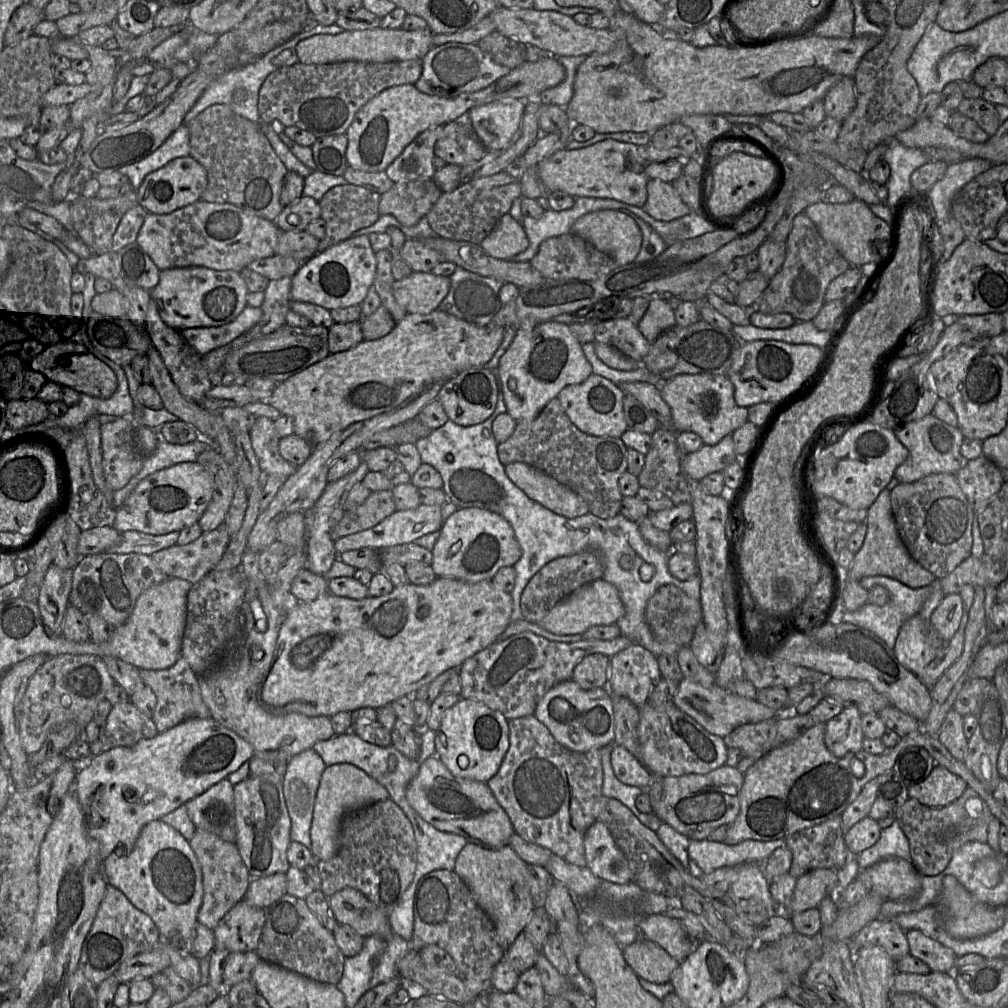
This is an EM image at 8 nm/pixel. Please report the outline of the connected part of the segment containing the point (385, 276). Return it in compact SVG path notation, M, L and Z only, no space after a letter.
M380 250L375 253L377 259L376 277L373 288L379 295L382 305L390 312L395 323L400 322L406 315L406 310L401 307L393 294L395 278L392 274L393 258L390 250Z

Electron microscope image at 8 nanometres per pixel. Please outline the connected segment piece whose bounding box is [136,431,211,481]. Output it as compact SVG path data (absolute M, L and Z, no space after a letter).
M157 431L158 444L155 451L144 457L144 462L140 472L136 475L138 480L143 480L149 475L174 466L178 463L195 462L200 453L202 453L211 444L204 437L183 445L168 443Z

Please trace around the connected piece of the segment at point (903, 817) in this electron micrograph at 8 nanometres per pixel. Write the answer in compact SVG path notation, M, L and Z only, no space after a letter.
M970 787L956 801L944 807L929 807L909 798L895 811L895 818L909 841L911 861L925 876L940 874L963 844L969 841L988 843L988 826L993 817L983 798Z

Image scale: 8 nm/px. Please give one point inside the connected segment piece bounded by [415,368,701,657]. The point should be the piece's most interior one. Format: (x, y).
(466, 457)

